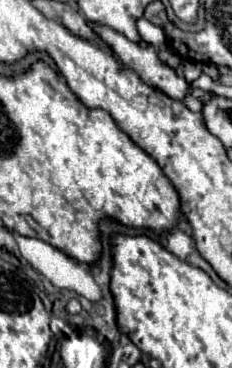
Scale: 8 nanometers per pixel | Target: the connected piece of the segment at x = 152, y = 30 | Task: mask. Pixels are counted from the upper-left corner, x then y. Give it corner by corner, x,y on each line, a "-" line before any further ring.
137,19
137,31
139,31
139,35
141,35
141,39
143,41
147,41
147,43
151,43
151,45
155,45
155,49
161,49
161,47
165,47
165,43
167,43
167,39
165,39
165,33
163,33
163,29
161,27
157,27
157,25
153,25
153,23
149,23
147,19

